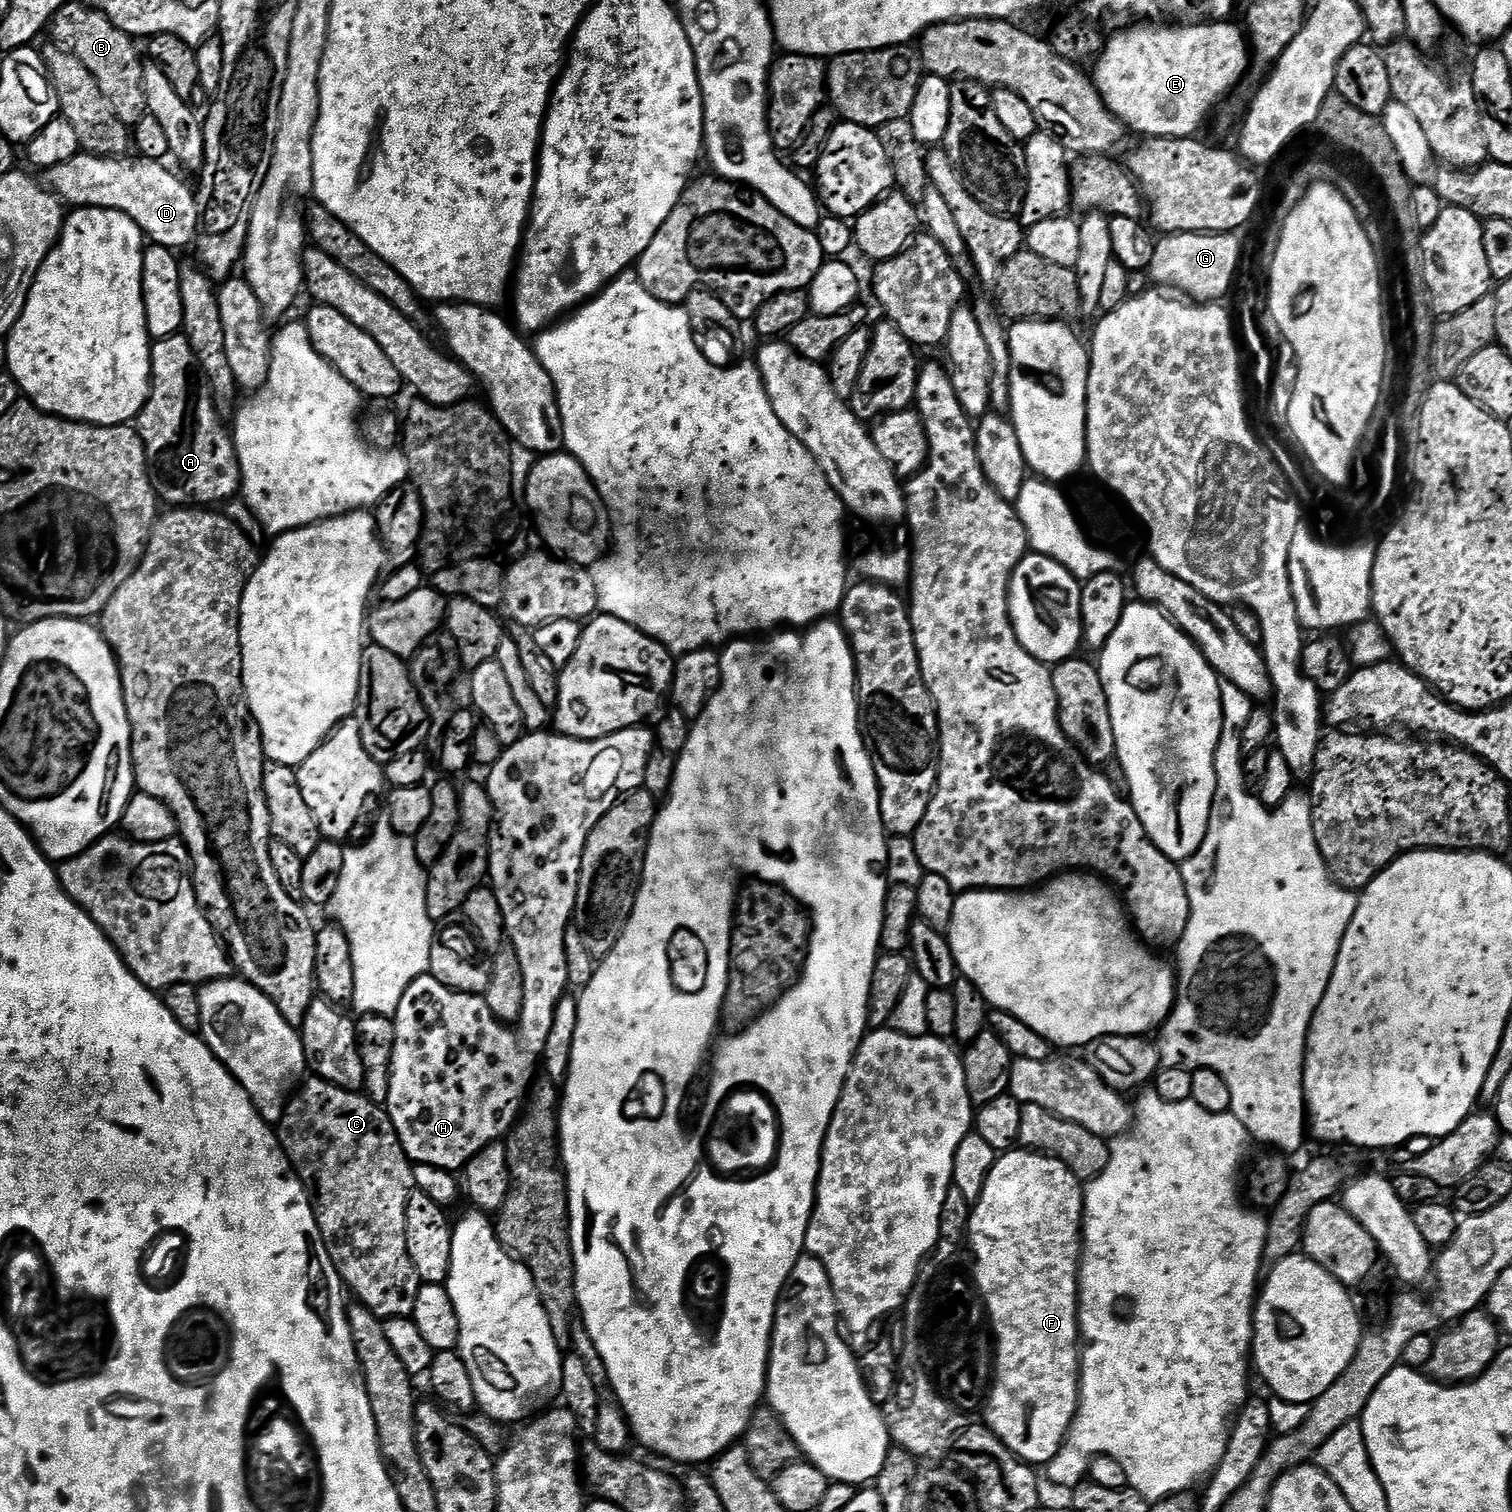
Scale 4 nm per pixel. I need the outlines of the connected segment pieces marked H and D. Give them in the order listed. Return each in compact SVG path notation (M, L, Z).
M637 726L627 728L621 732L610 734L601 740L575 740L569 736L561 736L552 730L543 732L528 732L518 742L507 745L504 753L498 758L496 764L491 765L492 772L486 779L486 787L492 799L492 811L494 813L494 827L492 839L488 842L488 875L493 894L498 898L498 906L502 906L504 915L504 930L510 946L518 954L518 962L522 962L522 978L524 979L524 1001L522 1002L522 1014L516 1028L508 1032L509 1025L501 1022L487 1010L482 1010L480 996L471 996L465 992L451 992L442 982L438 982L433 976L419 976L402 994L402 1002L398 1002L398 1010L394 1017L396 1021L396 1037L394 1038L394 1054L390 1066L390 1090L388 1091L388 1103L386 1111L398 1138L402 1142L402 1150L412 1161L413 1165L425 1164L441 1168L447 1172L456 1174L468 1165L470 1161L486 1146L503 1141L515 1129L526 1107L526 1101L530 1096L530 1089L537 1079L538 1069L542 1064L542 1057L546 1050L546 1038L550 1038L550 1026L554 1026L554 1014L560 1004L560 999L569 991L570 985L566 974L566 930L573 923L576 911L576 899L578 898L578 882L582 870L582 854L586 846L586 838L590 838L590 830L598 826L598 822L604 815L616 805L621 796L627 796L629 792L643 789L644 775L646 774L646 762L652 757L654 751L654 732L651 727Z
M81 154L47 169L42 180L49 192L73 209L109 208L127 214L151 243L173 250L193 245L200 224L195 191L168 170L165 163L130 157Z

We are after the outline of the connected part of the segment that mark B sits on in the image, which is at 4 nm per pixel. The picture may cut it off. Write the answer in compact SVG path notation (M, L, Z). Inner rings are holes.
M65 2L54 14L50 25L51 43L72 53L94 74L94 82L98 82L98 90L106 94L106 102L114 106L114 114L123 124L135 126L148 111L146 94L144 93L144 65L142 52L136 49L137 41L128 36L110 18L106 18L98 10L88 8L83 2Z

